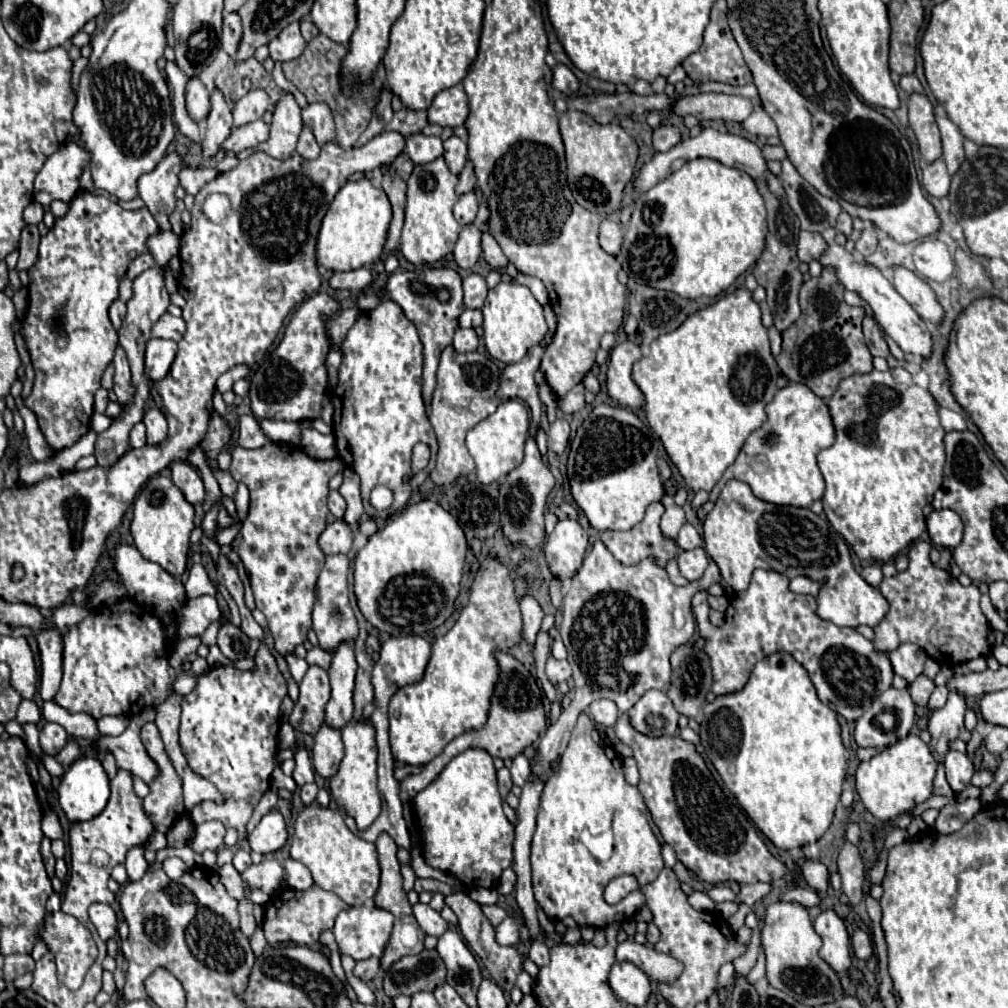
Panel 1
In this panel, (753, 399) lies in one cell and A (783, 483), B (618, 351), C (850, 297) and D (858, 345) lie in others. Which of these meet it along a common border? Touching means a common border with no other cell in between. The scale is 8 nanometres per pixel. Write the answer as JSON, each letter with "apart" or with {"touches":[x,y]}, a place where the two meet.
{"A":{"touches":[751,432]},"B":{"touches":[634,381]},"C":"apart","D":{"touches":[777,366]}}

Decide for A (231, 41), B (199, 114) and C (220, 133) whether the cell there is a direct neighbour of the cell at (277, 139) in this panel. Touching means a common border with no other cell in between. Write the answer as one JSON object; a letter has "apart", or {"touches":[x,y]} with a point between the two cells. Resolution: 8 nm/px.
{"A":"apart","B":"apart","C":"apart"}

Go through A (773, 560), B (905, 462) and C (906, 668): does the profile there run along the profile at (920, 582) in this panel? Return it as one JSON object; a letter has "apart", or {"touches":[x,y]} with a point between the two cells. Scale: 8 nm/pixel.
{"A":{"touches":[887,608]},"B":{"touches":[911,544]},"C":{"touches":[914,644]}}

